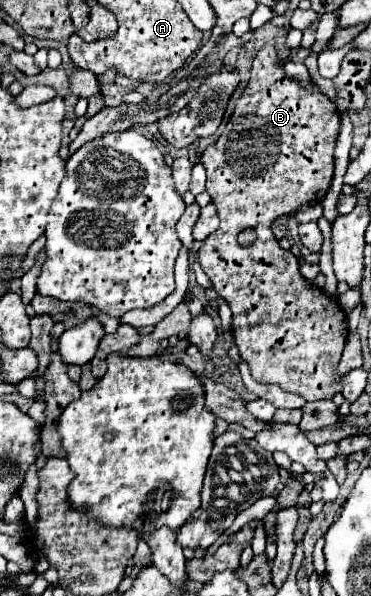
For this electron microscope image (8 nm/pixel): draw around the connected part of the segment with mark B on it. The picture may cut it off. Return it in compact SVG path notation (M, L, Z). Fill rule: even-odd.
M264 45L256 59L254 59L254 65L252 65L252 79L246 87L246 91L242 93L242 97L238 99L238 105L236 105L236 111L232 115L232 119L228 121L228 125L224 127L224 133L220 135L220 139L210 145L204 153L202 153L202 165L206 167L208 171L208 181L206 181L206 191L210 193L212 197L212 203L216 205L218 209L218 215L220 215L220 227L216 233L212 233L200 247L198 251L198 261L200 261L200 267L206 271L206 275L210 277L216 293L230 305L232 309L232 327L234 327L234 337L236 337L236 345L240 349L240 357L244 361L248 361L250 365L250 371L252 371L252 377L260 383L276 383L280 385L282 389L286 391L292 391L292 393L298 393L302 397L306 397L306 401L320 401L320 399L334 399L336 393L342 391L342 385L344 385L344 375L340 375L336 369L338 369L338 363L340 363L340 357L342 357L342 349L344 349L344 343L346 343L346 335L348 335L348 319L340 307L340 303L326 295L324 289L318 289L316 285L308 283L300 271L298 271L298 259L290 253L290 251L284 251L278 243L278 239L274 237L272 233L272 223L286 215L294 215L298 213L304 205L310 205L310 203L320 203L326 195L326 191L330 189L330 183L332 183L332 175L334 175L334 147L336 147L336 139L338 139L338 133L340 133L340 111L336 109L336 105L332 103L330 97L326 97L318 85L314 85L314 89L306 89L304 85L300 85L296 79L290 79L284 69L282 69L282 61L278 59L278 53L276 53L276 47L274 45ZM244 229L254 229L258 233L256 241L248 247L242 247L238 243L238 233L242 233Z

